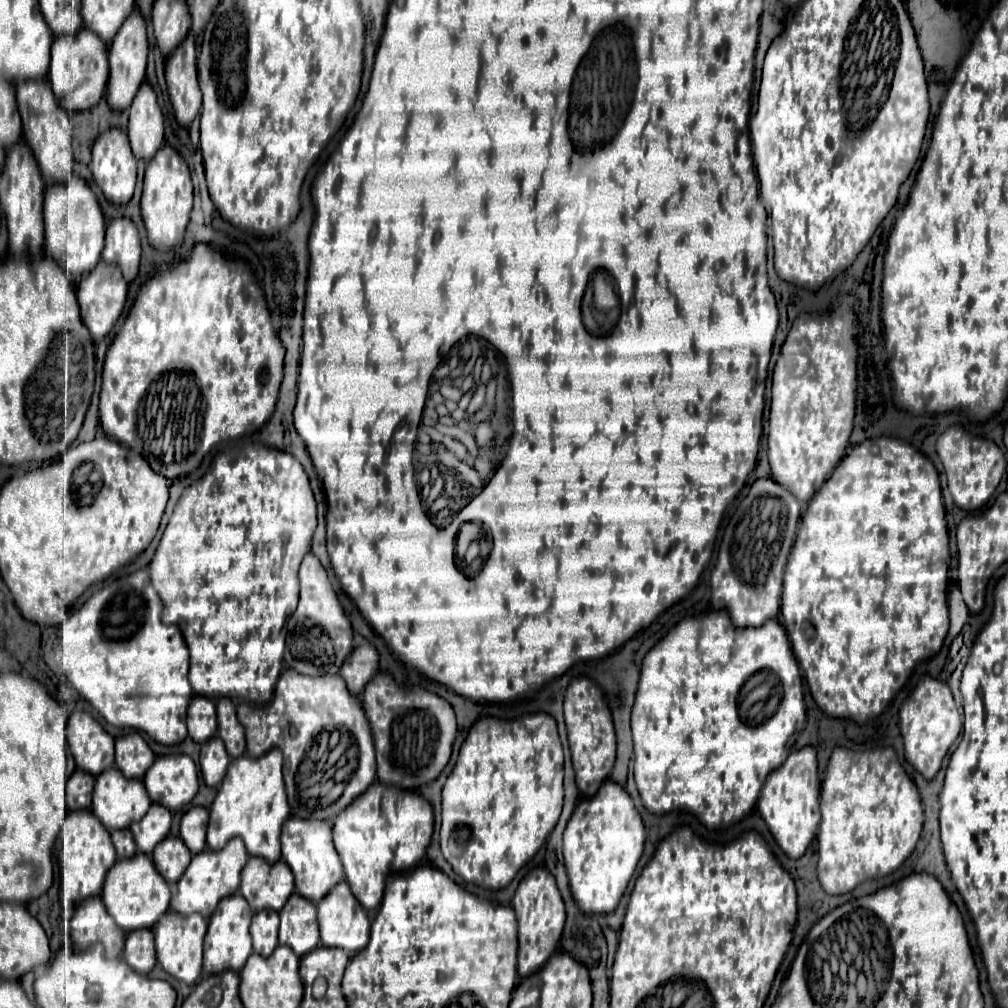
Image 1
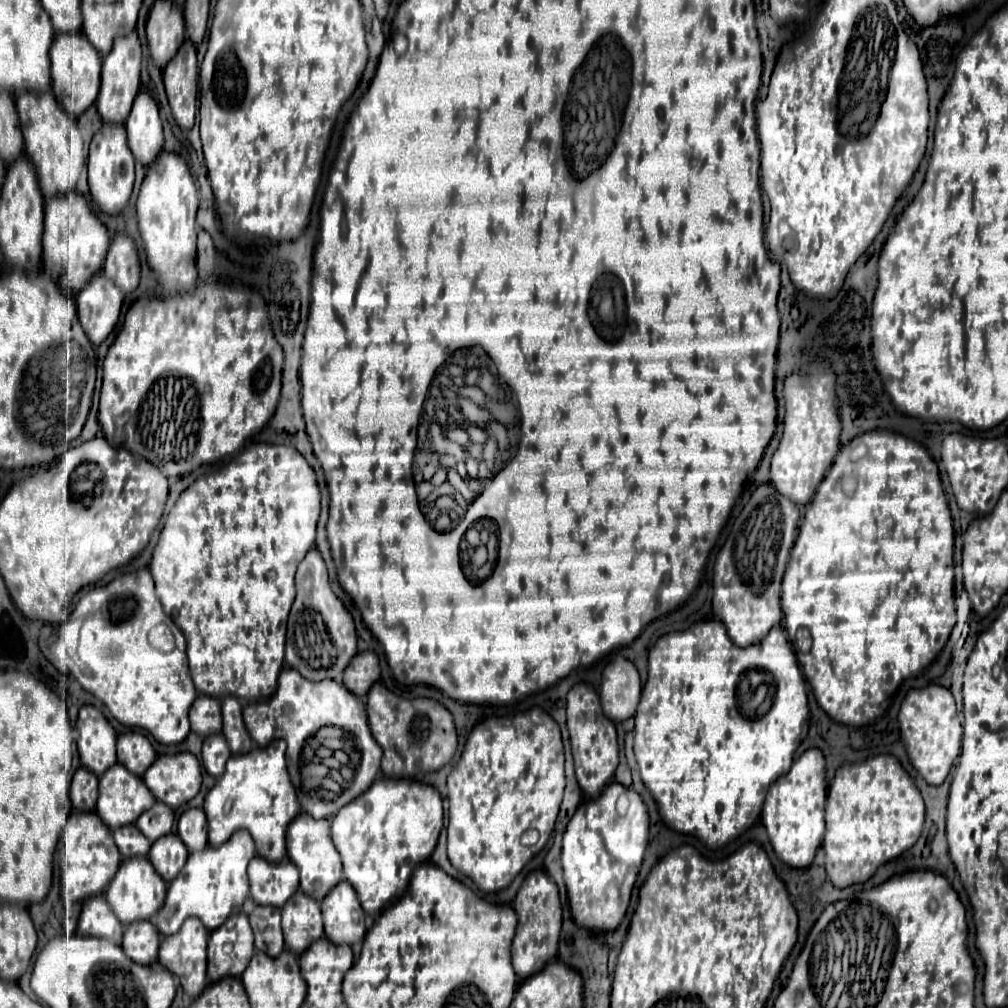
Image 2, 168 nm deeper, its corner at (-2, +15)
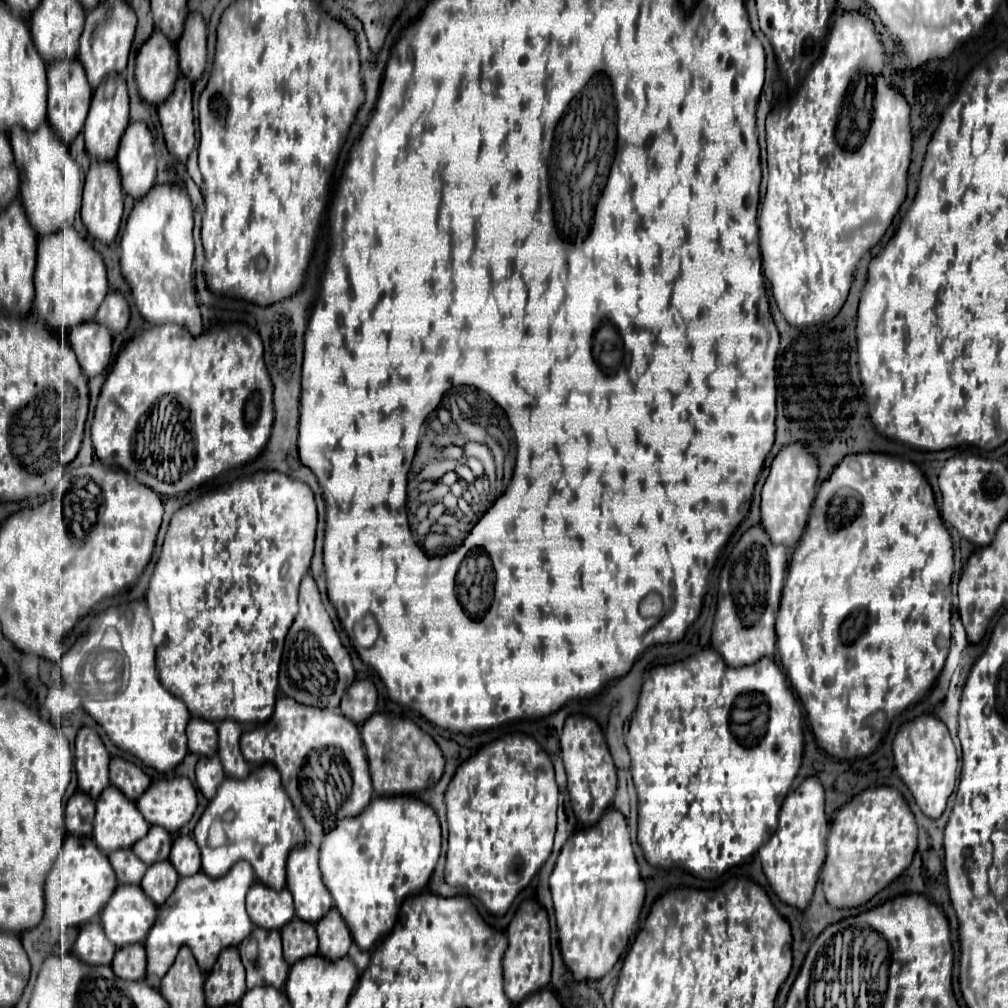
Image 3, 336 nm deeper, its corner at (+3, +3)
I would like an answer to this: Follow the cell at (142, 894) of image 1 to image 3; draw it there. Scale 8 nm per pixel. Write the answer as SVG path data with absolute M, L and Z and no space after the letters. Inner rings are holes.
M118 885L100 915L102 929L116 947L144 943L154 921L156 905L144 897L138 885Z

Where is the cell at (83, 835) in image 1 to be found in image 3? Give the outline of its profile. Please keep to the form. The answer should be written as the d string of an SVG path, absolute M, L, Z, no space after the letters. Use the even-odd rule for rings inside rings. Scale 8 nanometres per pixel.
M72 837L64 839L64 847L48 873L46 879L46 915L44 919L52 919L60 927L80 927L90 923L100 915L110 895L116 889L116 875L112 873L112 865L108 865L108 857L96 849L92 837Z

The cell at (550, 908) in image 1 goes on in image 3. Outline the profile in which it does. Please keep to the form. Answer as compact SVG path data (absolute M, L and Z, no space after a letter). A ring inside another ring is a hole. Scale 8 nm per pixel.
M524 901L518 907L516 919L508 925L508 949L504 955L504 993L518 1005L528 995L546 989L550 981L552 957L550 957L550 925L544 907L538 901Z

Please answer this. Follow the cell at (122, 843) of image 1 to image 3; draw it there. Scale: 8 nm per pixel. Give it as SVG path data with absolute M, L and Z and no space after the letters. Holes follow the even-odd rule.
M118 849L116 853L110 853L108 859L120 885L140 885L146 865L132 853L132 849Z

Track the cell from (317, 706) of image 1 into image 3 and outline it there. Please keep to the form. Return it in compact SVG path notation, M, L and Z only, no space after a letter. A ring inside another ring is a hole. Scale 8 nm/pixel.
M278 697L276 711L270 717L268 725L262 725L250 733L244 733L244 737L240 739L240 749L244 753L244 759L248 763L258 763L258 765L272 761L272 765L276 765L276 769L282 775L286 793L290 797L296 797L296 801L300 801L298 773L308 753L312 749L324 749L324 747L340 747L352 775L350 799L338 811L338 819L356 817L372 799L372 781L370 781L368 761L364 757L364 745L360 741L358 725L352 725L352 721L348 721L346 717L330 709L304 709L304 705L296 705L296 701L292 701L290 697Z

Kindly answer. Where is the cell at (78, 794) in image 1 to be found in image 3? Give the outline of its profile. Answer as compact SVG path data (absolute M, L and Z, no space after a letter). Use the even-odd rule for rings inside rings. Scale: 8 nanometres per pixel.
M74 793L66 805L64 825L70 835L90 837L95 816L95 802L86 793Z

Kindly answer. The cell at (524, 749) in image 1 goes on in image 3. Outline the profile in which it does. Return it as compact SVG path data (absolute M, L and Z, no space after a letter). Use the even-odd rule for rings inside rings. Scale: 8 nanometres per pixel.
M516 733L482 747L474 757L470 757L458 767L446 791L450 827L444 869L446 883L452 887L468 889L470 895L480 899L492 915L504 915L516 895L530 883L534 873L552 853L557 828L558 800L559 791L554 781L552 761L532 737ZM514 867L520 867L520 873L518 881L510 883L508 873Z

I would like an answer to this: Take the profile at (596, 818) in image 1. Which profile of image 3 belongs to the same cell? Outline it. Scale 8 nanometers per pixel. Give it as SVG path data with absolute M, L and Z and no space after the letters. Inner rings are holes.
M614 807L608 809L608 813L604 813L604 817L600 819L600 825L592 825L592 829L580 827L566 841L550 875L550 893L554 901L558 941L564 965L576 981L600 981L616 965L616 961L628 947L632 933L636 933L638 917L646 897L646 887L640 879L638 863L630 843L630 829L620 811L616 811Z

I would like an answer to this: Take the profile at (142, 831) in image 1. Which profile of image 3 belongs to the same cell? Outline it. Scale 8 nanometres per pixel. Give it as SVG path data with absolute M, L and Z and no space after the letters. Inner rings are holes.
M150 827L148 837L144 837L144 841L138 841L132 847L132 851L140 861L144 861L150 867L158 861L166 861L170 855L170 847L172 847L170 833L164 833L164 829Z

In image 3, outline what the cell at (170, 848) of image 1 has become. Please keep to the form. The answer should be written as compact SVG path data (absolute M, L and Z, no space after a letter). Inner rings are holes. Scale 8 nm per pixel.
M160 861L148 867L140 887L152 899L154 905L162 905L172 895L176 883L178 883L178 873L176 869L172 869L172 863Z

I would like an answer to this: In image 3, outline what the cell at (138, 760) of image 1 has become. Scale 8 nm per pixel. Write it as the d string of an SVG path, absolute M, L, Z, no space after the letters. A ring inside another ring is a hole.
M114 757L110 761L110 785L118 787L130 801L136 801L148 789L150 779L138 765Z

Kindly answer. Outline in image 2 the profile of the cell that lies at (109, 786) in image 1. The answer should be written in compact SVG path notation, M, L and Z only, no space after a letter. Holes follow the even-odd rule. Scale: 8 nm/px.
M121 763L111 765L99 779L97 813L111 829L135 823L153 803L155 797L149 793L143 779L129 773Z

